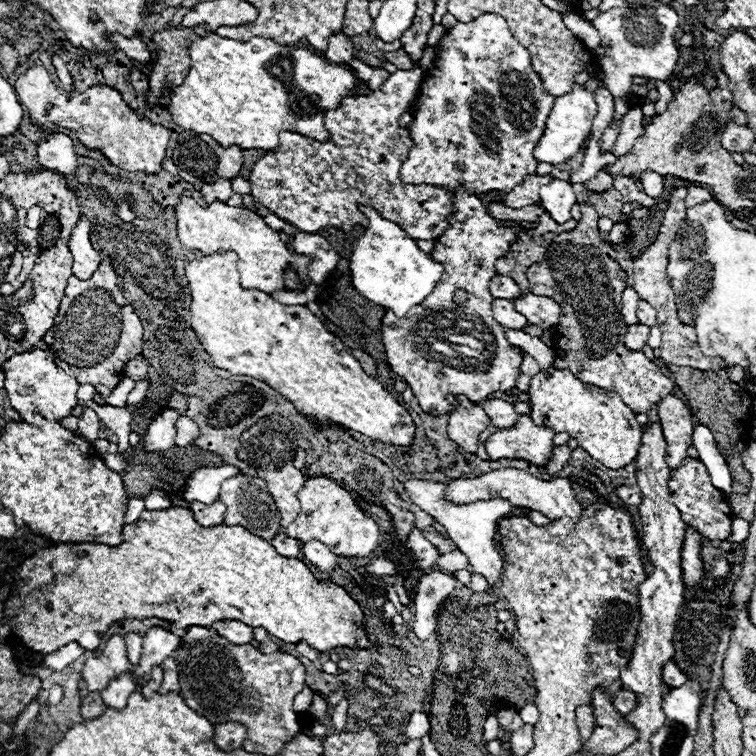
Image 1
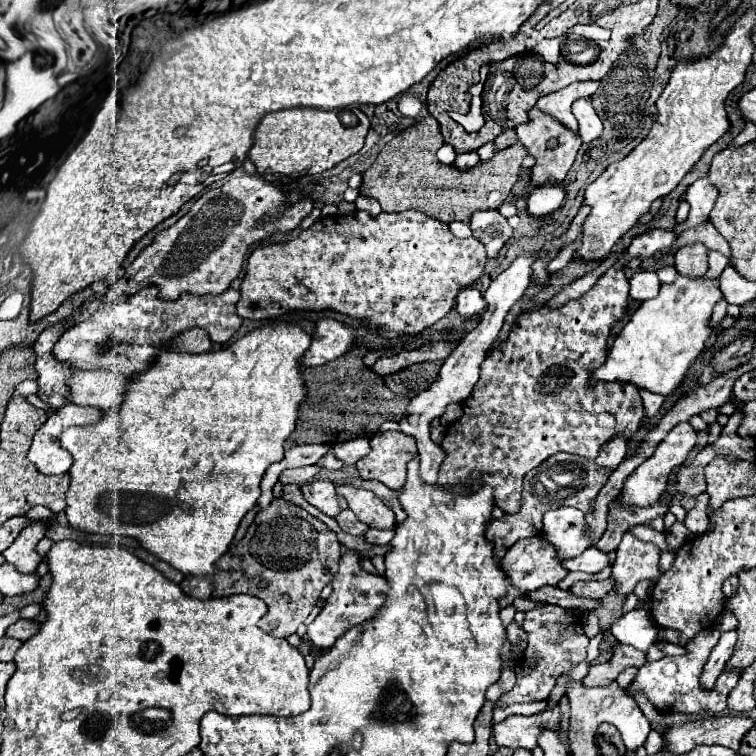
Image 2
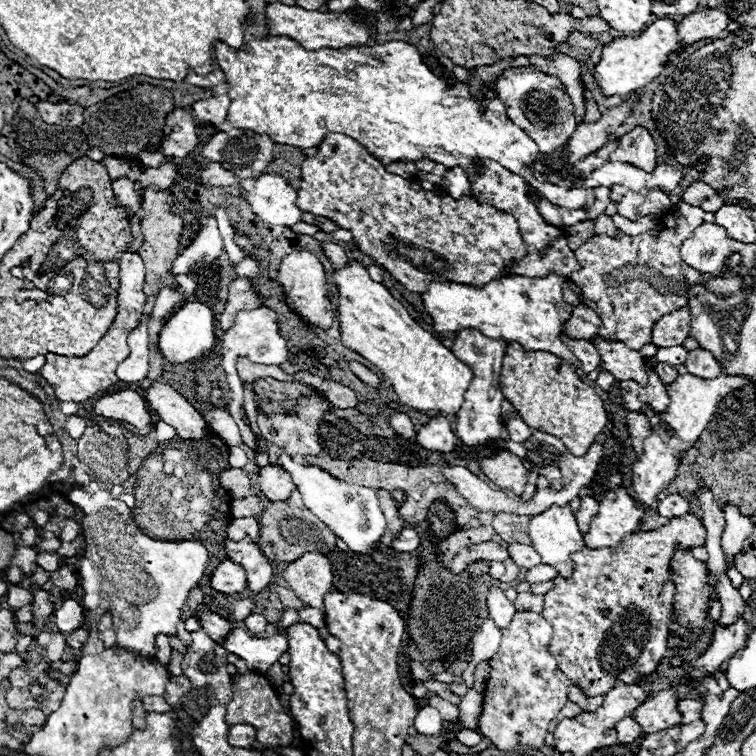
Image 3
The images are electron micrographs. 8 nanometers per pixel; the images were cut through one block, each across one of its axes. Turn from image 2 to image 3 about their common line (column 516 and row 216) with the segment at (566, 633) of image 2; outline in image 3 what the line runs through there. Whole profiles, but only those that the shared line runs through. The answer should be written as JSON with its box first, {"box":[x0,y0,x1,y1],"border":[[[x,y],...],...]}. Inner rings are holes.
{"box":[570,200,742,350],"border":[[[680,200],[670,212],[672,214],[662,216],[662,220],[644,234],[628,236],[618,232],[614,238],[592,236],[576,250],[576,260],[582,264],[582,270],[572,272],[570,280],[580,288],[582,304],[594,310],[602,320],[598,336],[624,342],[632,350],[640,350],[650,342],[650,328],[658,316],[686,306],[686,298],[682,296],[686,288],[702,284],[716,294],[735,293],[740,288],[742,276],[702,283],[701,275],[680,258],[682,242],[686,236],[692,236],[698,224],[702,224],[702,208]]]}

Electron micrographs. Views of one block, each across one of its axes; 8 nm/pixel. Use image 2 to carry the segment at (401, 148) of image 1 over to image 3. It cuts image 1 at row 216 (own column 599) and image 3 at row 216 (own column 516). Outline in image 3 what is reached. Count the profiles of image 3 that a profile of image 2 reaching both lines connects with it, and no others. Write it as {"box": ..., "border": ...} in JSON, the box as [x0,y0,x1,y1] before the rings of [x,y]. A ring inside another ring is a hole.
{"box":[296,132,526,294],"border":[[[328,132],[316,148],[318,152],[308,156],[300,166],[302,182],[296,190],[298,208],[314,216],[324,216],[336,222],[340,228],[350,230],[358,250],[376,260],[376,264],[386,268],[408,290],[422,294],[430,282],[438,280],[484,286],[496,276],[502,276],[504,270],[510,270],[512,260],[520,260],[526,254],[518,224],[512,216],[494,212],[490,206],[480,206],[468,196],[454,200],[440,188],[426,192],[416,178],[402,178],[386,172],[378,158],[370,156],[356,140],[350,140],[348,136]]]}

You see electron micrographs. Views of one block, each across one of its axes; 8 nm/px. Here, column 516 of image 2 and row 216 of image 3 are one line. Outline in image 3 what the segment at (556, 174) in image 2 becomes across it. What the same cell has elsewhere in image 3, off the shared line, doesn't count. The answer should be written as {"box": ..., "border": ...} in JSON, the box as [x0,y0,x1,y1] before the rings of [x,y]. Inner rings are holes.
{"box":[112,178,140,220],"border":[[[126,178],[116,180],[116,182],[112,184],[112,190],[114,190],[116,202],[124,206],[128,220],[130,220],[134,214],[138,214],[138,210],[140,210],[140,194],[138,194],[138,190],[134,188],[134,184],[132,184],[130,180],[126,180]]]}

